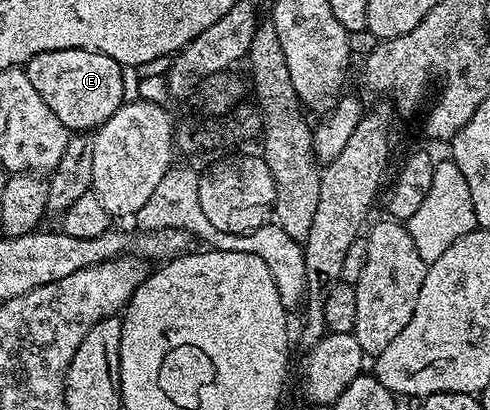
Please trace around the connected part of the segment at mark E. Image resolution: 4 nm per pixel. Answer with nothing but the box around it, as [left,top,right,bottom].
[23,49,125,133]

